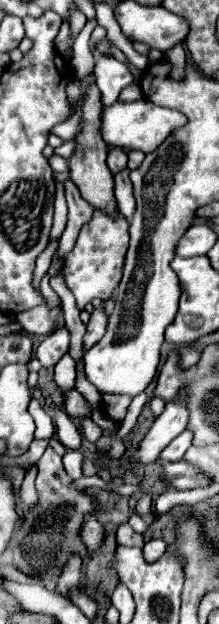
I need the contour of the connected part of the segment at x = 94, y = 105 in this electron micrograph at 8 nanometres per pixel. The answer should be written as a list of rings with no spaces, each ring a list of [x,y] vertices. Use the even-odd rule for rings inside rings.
[[[90,84],[86,88],[86,96],[84,96],[84,102],[82,102],[82,120],[86,120],[86,124],[82,124],[82,136],[78,136],[78,140],[74,140],[76,150],[68,158],[68,166],[70,166],[70,178],[80,188],[82,196],[96,210],[102,210],[106,214],[114,214],[114,210],[116,210],[114,180],[112,180],[110,168],[106,166],[108,144],[102,140],[102,136],[98,136],[98,116],[102,116],[102,108],[104,106],[100,106],[100,90],[98,90],[96,84]]]

